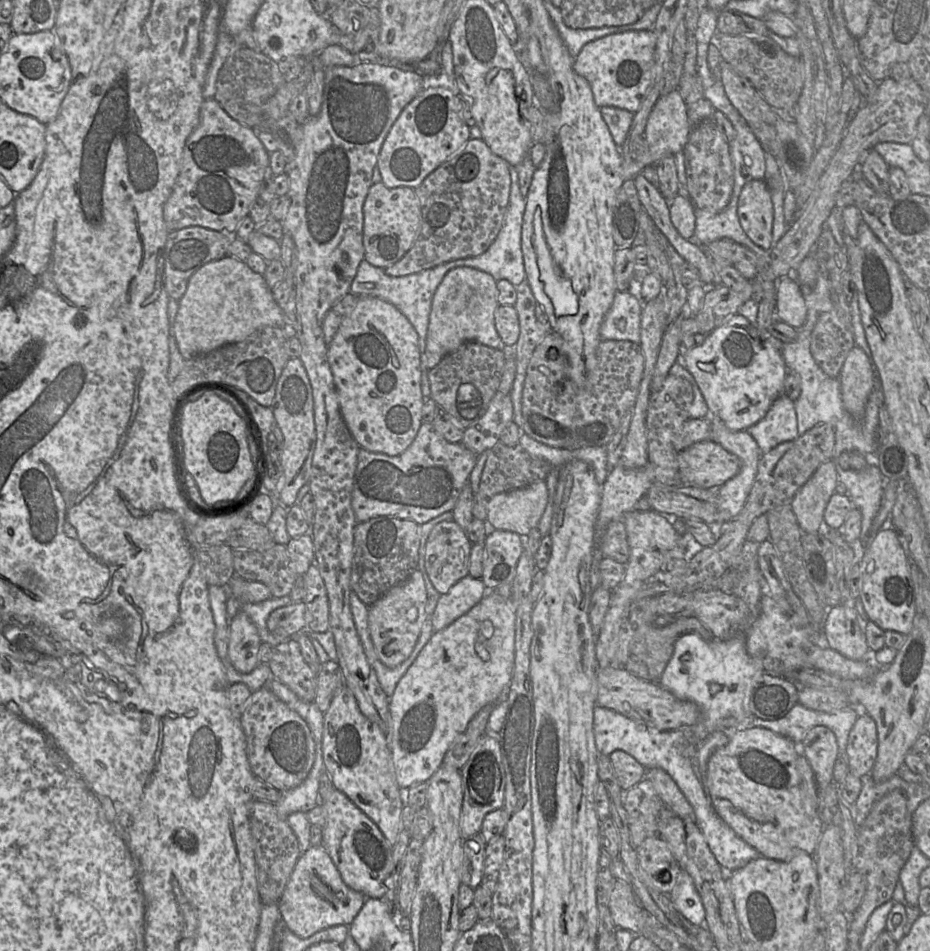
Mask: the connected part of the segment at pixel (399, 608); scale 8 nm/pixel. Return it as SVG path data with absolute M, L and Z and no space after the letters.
M416 569L405 582L392 587L368 606L370 638L379 660L385 666L397 667L412 653L422 625L428 617L425 612L426 602L427 592L424 578L421 572Z

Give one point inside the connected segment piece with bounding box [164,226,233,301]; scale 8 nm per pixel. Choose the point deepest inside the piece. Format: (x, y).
(188, 249)

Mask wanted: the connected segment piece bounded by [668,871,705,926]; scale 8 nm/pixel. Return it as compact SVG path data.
M681 871L676 886L668 896L675 908L688 921L705 926L705 909L693 880L687 872Z

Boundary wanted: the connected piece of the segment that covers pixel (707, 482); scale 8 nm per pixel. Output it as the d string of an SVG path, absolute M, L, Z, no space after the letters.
M704 440L681 451L678 466L683 485L712 488L737 475L741 461L720 444Z

